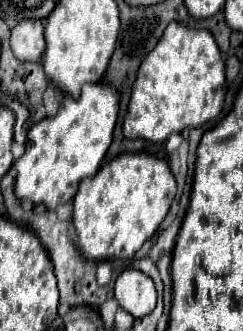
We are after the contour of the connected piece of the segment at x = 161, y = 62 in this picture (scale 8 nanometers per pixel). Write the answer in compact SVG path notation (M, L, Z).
M179 21L171 23L137 71L123 123L125 137L161 143L171 133L205 125L223 109L225 83L225 61L213 33L207 29L189 29Z

